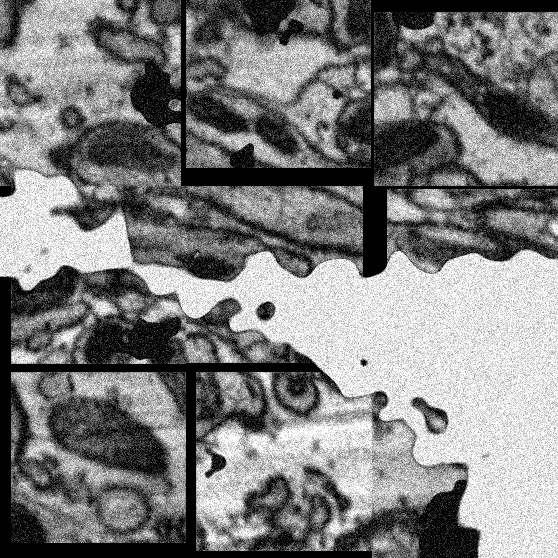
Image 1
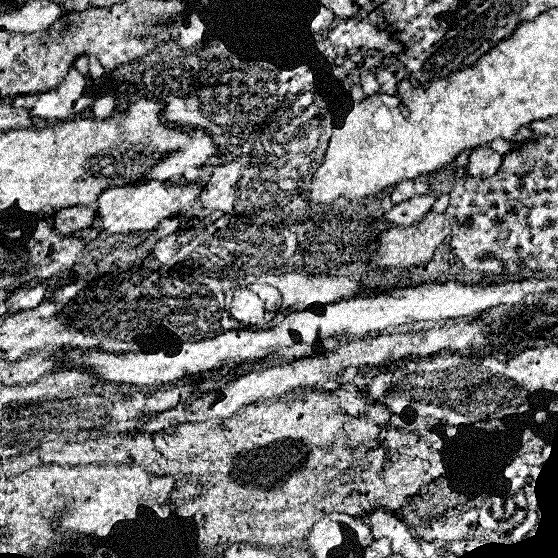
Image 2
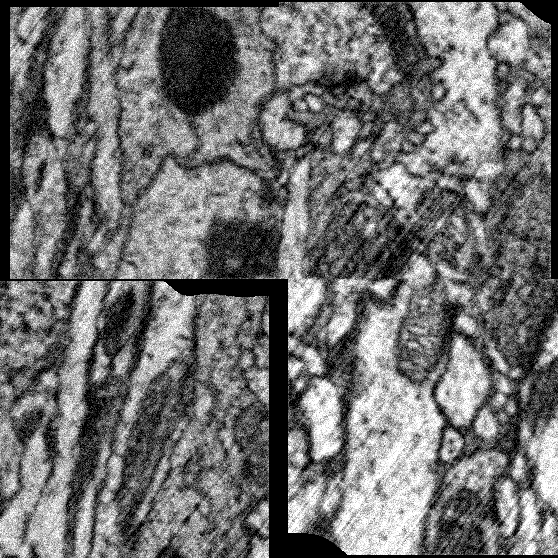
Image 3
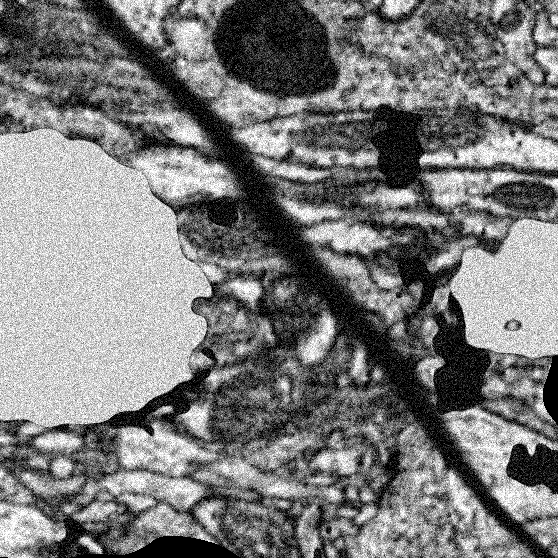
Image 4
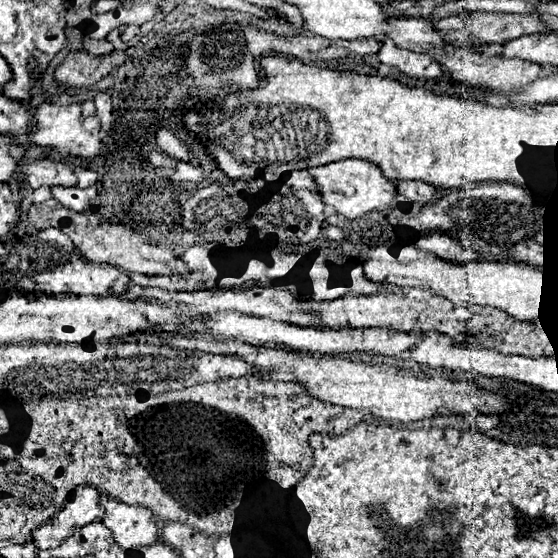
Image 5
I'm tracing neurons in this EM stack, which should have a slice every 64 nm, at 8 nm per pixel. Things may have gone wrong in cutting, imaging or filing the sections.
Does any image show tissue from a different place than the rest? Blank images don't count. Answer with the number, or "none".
1

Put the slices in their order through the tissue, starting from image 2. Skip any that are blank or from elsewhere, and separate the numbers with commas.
2, 3, 4, 5

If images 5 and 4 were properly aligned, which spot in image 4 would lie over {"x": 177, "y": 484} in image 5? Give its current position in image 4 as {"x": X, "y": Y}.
{"x": 304, "y": 13}

